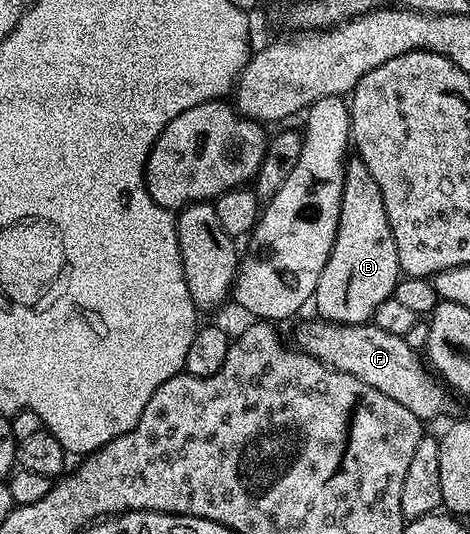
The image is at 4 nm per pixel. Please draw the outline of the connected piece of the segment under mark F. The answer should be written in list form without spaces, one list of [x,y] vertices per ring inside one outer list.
[[[314,321],[303,322],[296,328],[294,345],[298,349],[306,350],[334,370],[365,380],[369,388],[385,392],[389,400],[397,400],[397,404],[409,408],[409,412],[420,420],[439,418],[450,408],[452,395],[446,389],[439,390],[440,383],[429,373],[420,351],[409,348],[403,336],[393,336],[393,332],[384,332],[373,324],[350,326],[340,322]]]

